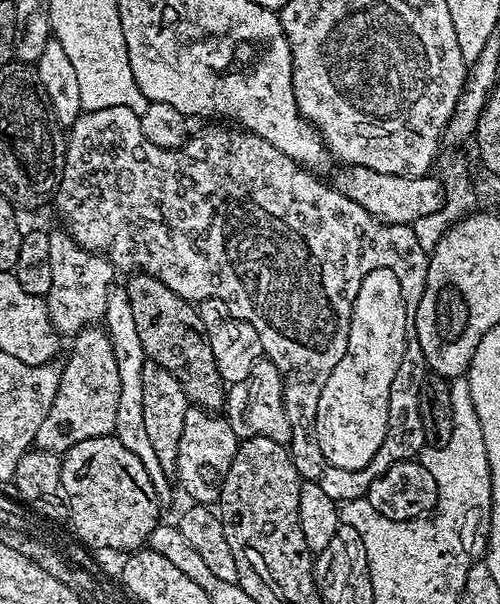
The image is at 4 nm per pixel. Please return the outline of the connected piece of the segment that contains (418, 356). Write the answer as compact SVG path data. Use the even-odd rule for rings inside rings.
M415 343L407 344L404 358L389 391L387 433L377 456L361 470L346 470L334 467L327 463L327 459L321 455L315 437L315 425L308 425L308 449L304 449L304 453L300 453L300 458L292 459L301 478L305 481L312 481L312 473L316 473L313 482L318 483L318 487L322 488L322 491L329 495L332 501L343 503L367 496L370 483L378 475L384 474L394 463L413 460L423 450L426 443L421 421L420 391L427 376L428 368L425 363L425 356L422 355L419 345ZM308 461L312 461L312 465L316 465L316 469L312 469L312 473L308 473L308 469L304 469L304 465L308 465Z

